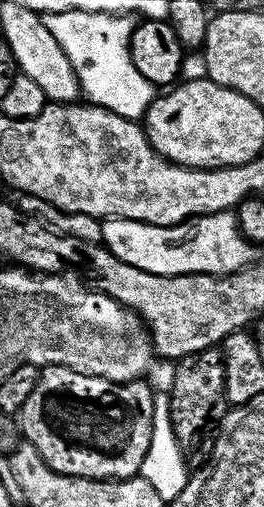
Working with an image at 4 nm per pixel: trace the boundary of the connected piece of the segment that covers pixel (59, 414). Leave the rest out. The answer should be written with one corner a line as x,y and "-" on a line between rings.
50,365
45,367
39,373
38,379
33,386
26,402
24,402
18,413
18,423
21,429
23,439
27,440
36,448
40,454
40,460
55,470
56,473
66,474
67,476
88,477
91,480
120,480
128,479
139,473
141,464
148,452
150,446
152,428
153,428
153,400
155,391
151,389
144,380
135,380
131,383
114,383
103,376
92,376
86,373
80,373
66,365

